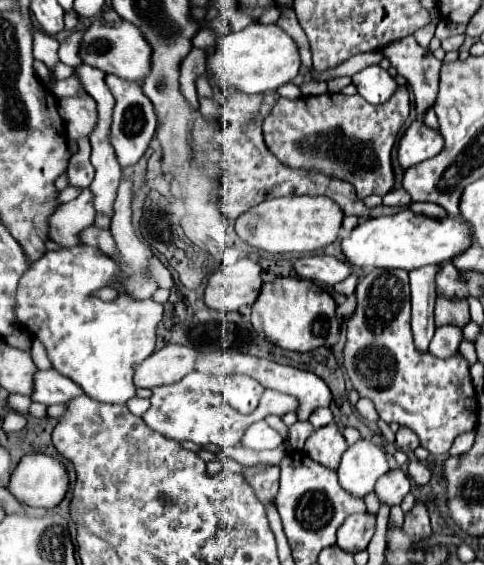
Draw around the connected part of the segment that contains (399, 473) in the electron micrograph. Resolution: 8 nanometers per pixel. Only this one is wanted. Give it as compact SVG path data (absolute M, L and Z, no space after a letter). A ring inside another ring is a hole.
M402 467L390 469L388 473L384 473L378 483L376 483L376 495L380 499L380 503L386 503L390 507L400 505L402 497L410 491L410 477Z

